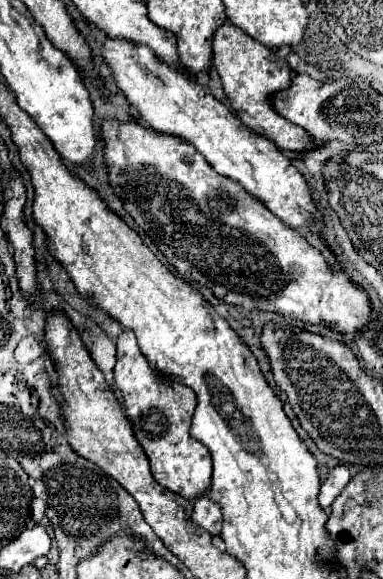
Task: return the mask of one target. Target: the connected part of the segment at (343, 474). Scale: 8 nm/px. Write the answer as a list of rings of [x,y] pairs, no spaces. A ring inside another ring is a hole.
[[[340,465],[340,467],[334,467],[330,473],[328,473],[328,477],[326,477],[326,481],[322,483],[322,487],[320,487],[320,495],[318,495],[318,501],[320,501],[320,505],[324,507],[324,509],[328,509],[330,505],[332,505],[332,501],[340,495],[340,491],[346,487],[346,483],[350,481],[350,467],[346,467],[346,465]]]

